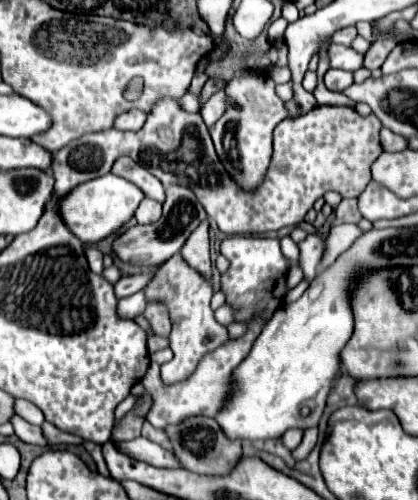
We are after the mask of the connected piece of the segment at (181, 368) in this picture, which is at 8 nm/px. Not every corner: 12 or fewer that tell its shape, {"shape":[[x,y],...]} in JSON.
{"shape":[[180,254],[144,288],[170,310],[166,386],[230,342],[210,308],[212,284]]}

